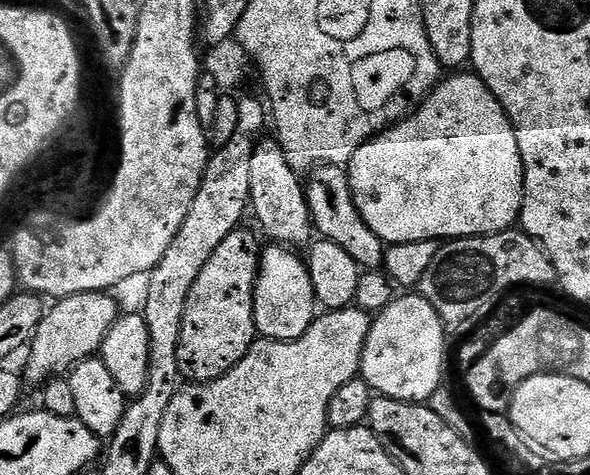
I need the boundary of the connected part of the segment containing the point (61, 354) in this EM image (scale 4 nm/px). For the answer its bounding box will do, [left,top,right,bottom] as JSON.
[22,292,122,384]

